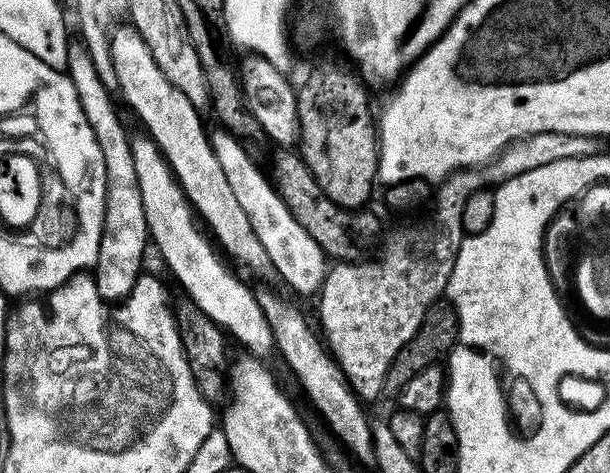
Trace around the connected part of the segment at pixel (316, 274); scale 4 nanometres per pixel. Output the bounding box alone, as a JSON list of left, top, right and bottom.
[210,130,328,297]

